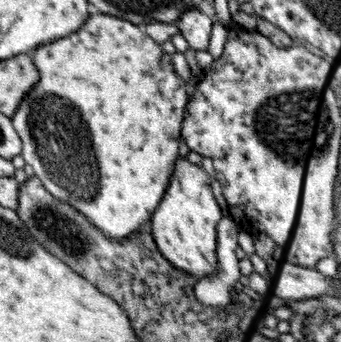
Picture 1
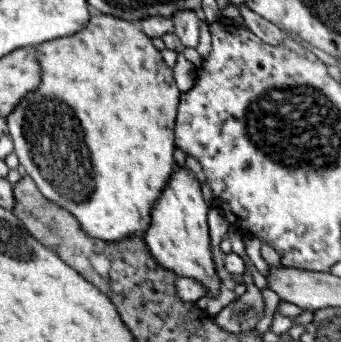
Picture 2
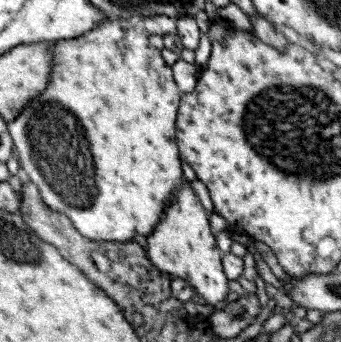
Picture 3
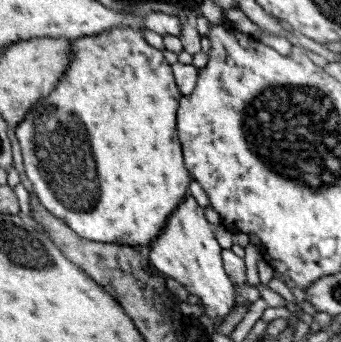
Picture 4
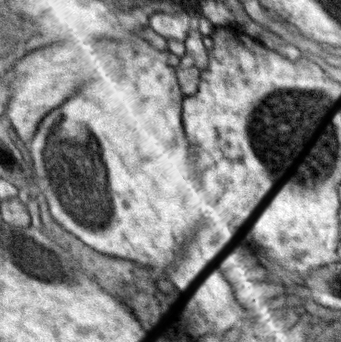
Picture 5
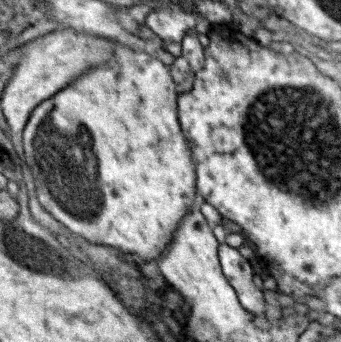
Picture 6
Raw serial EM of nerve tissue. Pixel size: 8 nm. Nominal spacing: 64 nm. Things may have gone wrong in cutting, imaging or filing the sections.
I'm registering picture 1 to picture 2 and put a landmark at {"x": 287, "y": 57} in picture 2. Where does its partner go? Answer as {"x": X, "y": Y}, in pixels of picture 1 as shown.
{"x": 298, "y": 62}

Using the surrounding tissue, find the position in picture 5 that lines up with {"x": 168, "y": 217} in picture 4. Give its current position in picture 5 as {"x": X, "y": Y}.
{"x": 183, "y": 232}

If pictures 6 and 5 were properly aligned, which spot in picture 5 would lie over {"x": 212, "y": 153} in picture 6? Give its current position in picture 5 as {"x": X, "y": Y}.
{"x": 220, "y": 158}

